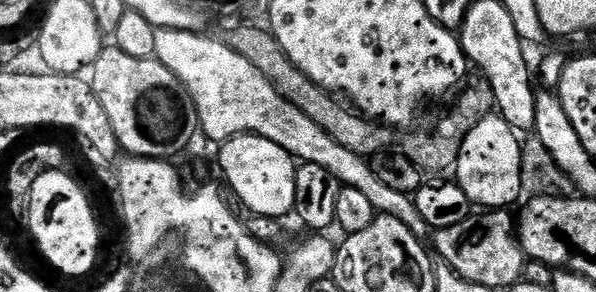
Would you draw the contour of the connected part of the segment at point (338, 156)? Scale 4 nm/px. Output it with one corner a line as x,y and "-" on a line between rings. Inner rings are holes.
158,29
156,34
156,50
154,56
168,68
183,84
192,98
198,115
198,126
201,135
210,140
225,142
234,136
259,136
268,138
268,142
276,142
276,146
284,146
295,161
324,166
328,174
332,174
347,188
360,190
372,202
375,213
392,218
400,218
412,234
419,238
431,235
432,229
420,218
420,210
416,210
413,199
405,196
398,188
393,188
379,173
367,157
352,154
352,150
344,150
340,142
336,142
312,118
308,118
296,106
292,106
283,98
236,50
230,48
225,39
213,40
207,34
196,32
180,32
178,30

